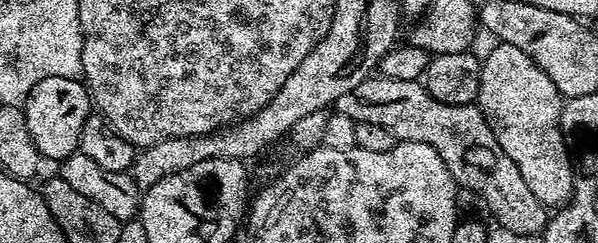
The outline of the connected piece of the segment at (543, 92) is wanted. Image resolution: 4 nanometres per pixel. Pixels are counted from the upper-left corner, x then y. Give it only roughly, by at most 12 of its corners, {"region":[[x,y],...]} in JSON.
{"region":[[493,44],[476,93],[546,207],[576,178],[550,75]]}

